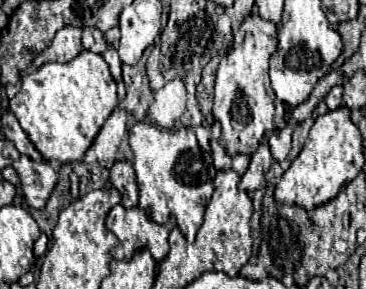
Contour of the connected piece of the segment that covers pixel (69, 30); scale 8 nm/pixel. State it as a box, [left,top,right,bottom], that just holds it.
[31,27,83,69]

